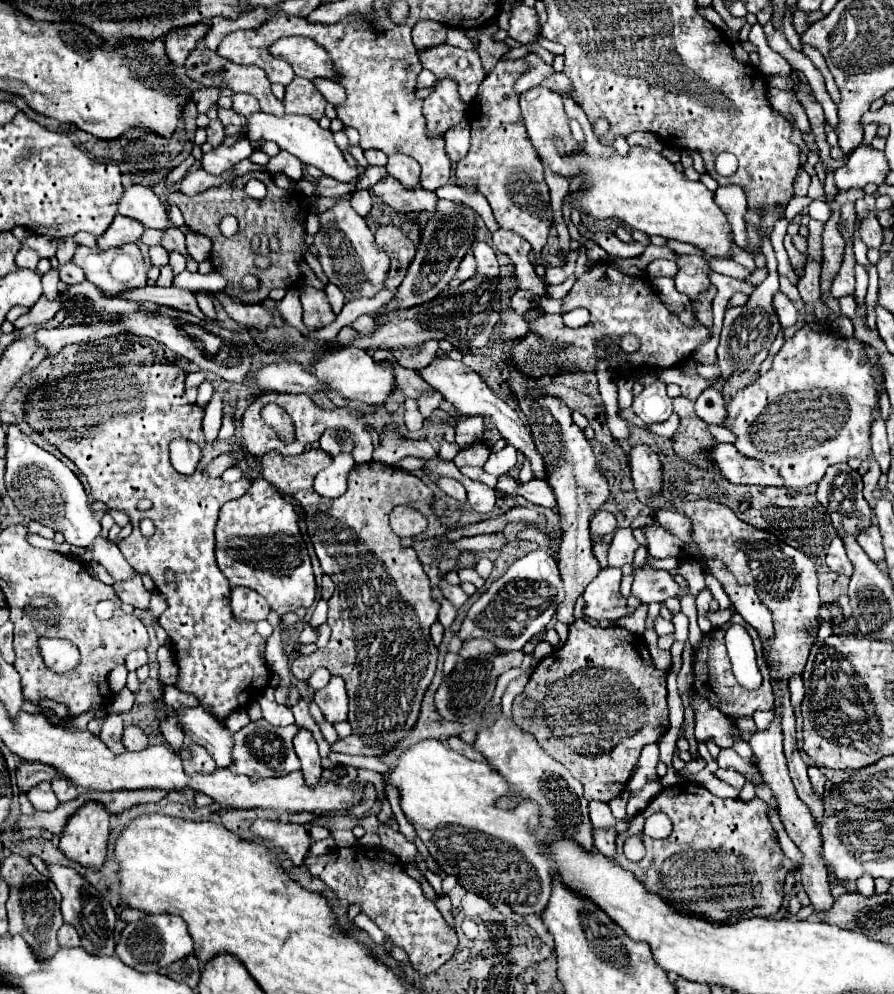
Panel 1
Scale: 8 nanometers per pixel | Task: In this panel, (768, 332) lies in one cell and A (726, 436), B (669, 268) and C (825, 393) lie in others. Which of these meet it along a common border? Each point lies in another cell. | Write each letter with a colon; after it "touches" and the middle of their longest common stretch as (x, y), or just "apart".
A: apart
B: apart
C: touches (741, 388)

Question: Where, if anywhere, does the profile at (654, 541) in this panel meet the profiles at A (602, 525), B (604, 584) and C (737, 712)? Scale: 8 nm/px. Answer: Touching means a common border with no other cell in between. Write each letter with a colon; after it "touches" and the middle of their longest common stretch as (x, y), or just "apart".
A: apart
B: apart
C: touches (764, 657)

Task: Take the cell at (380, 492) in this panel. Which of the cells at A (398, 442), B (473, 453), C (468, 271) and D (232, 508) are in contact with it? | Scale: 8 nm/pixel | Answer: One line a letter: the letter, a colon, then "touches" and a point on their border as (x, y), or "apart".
A: touches (383, 463)
B: apart
C: apart
D: touches (279, 491)

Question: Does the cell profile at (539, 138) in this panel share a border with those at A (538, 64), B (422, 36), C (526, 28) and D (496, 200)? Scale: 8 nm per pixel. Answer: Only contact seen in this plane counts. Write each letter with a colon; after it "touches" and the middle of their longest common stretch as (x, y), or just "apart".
A: touches (529, 88)
B: apart
C: apart
D: touches (526, 129)

